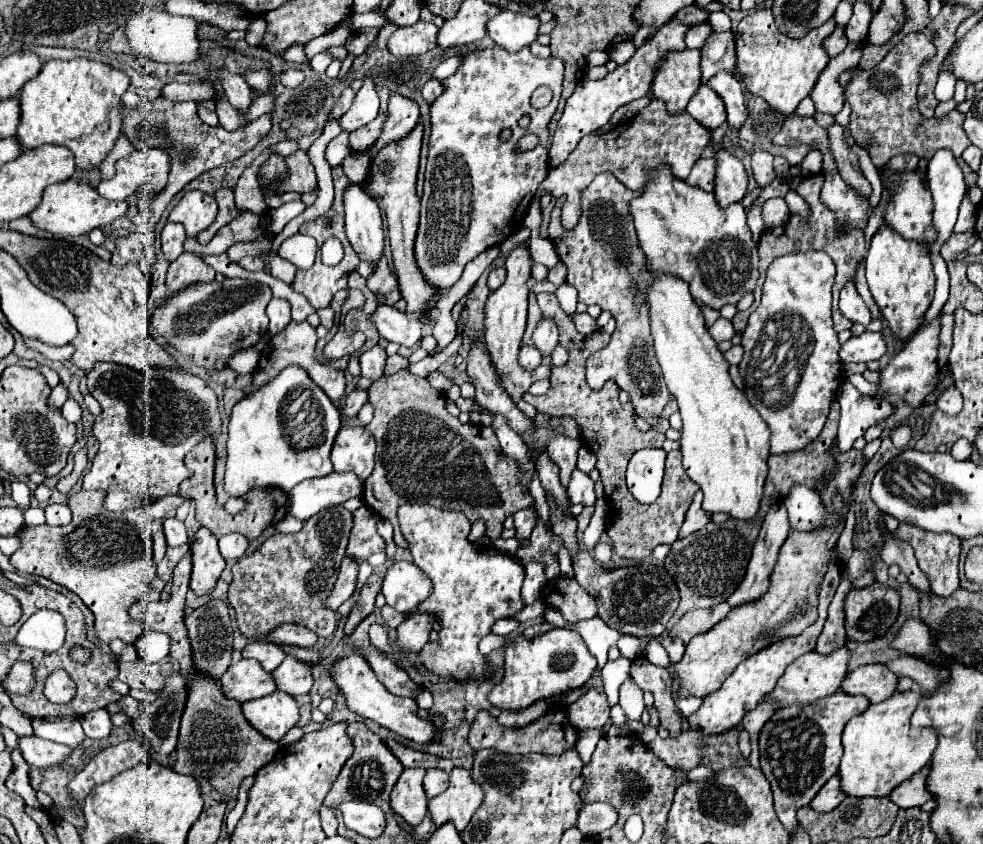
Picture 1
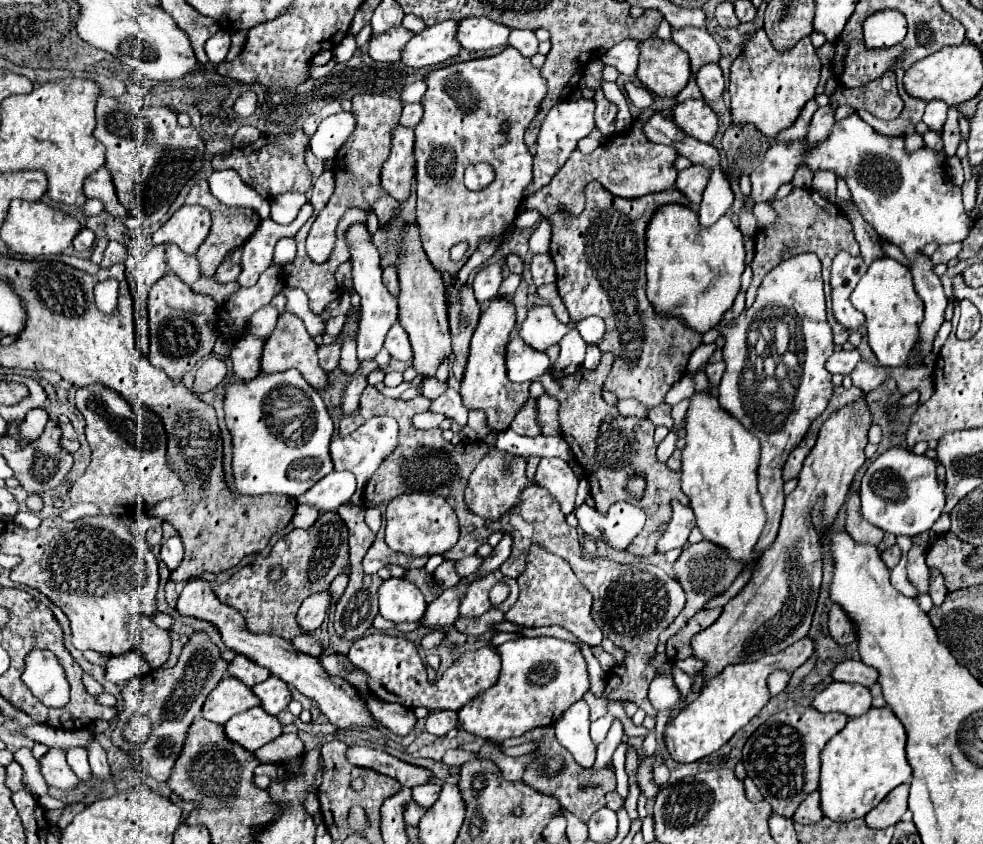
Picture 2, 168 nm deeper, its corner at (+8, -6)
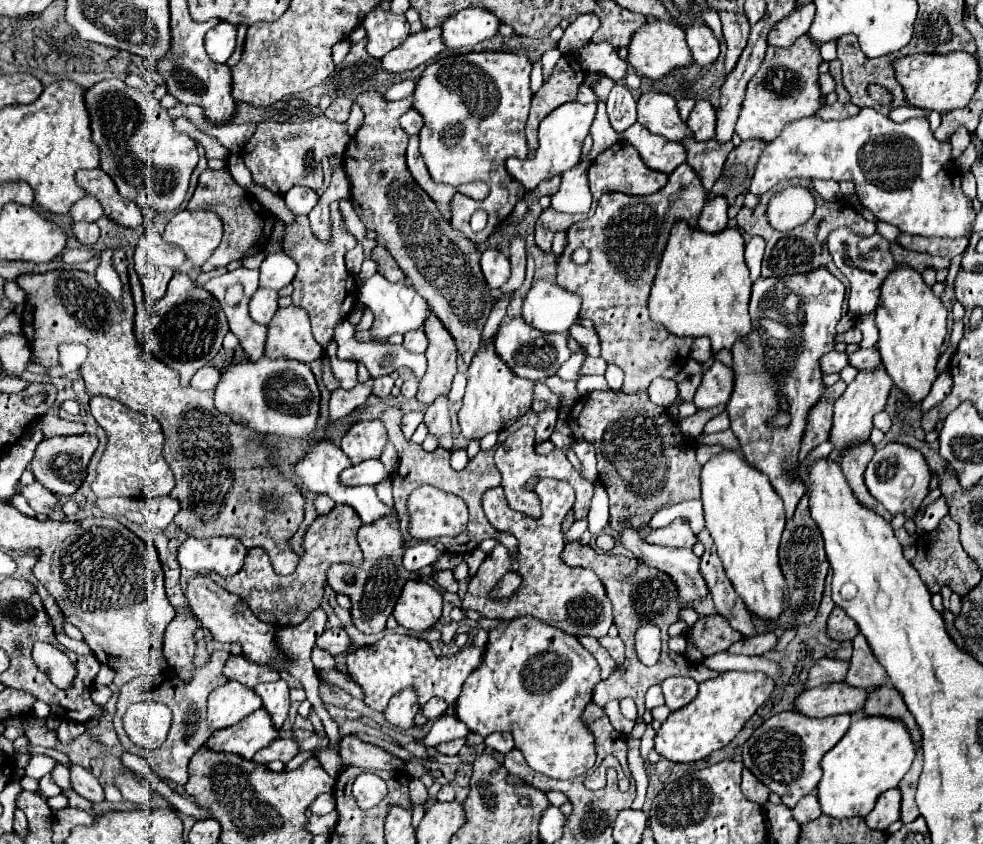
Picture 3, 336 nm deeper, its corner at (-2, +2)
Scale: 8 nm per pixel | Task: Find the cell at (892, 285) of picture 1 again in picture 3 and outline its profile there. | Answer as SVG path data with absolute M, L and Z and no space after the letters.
M896 264L880 288L880 304L876 308L876 326L880 330L878 350L886 372L894 384L912 400L920 402L936 380L936 362L946 336L946 308L924 284L922 274L906 264Z

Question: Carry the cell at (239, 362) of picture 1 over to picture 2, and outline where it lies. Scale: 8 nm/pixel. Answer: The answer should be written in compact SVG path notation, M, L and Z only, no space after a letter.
M210 358L204 364L200 364L200 368L196 370L194 376L194 384L192 384L192 394L204 394L208 390L214 390L226 376L226 364L218 358Z

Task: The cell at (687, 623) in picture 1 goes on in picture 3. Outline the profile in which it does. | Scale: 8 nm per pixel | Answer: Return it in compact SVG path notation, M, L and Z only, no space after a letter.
M712 614L698 618L698 622L692 626L692 632L686 636L704 656L718 654L722 650L728 650L730 644L742 640L742 634L730 624L726 624L726 618L722 614Z

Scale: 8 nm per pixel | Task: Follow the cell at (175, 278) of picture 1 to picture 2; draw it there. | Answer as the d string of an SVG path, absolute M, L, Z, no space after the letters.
M168 272L160 278L148 294L148 320L150 320L150 352L148 360L164 370L172 382L180 382L204 356L212 352L218 338L218 304L210 296L194 294L176 274Z

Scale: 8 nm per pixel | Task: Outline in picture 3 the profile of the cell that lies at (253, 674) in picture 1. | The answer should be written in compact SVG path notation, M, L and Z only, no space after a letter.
M230 680L218 686L208 698L208 724L212 730L220 730L236 724L244 716L252 714L262 706L262 698L244 684Z

